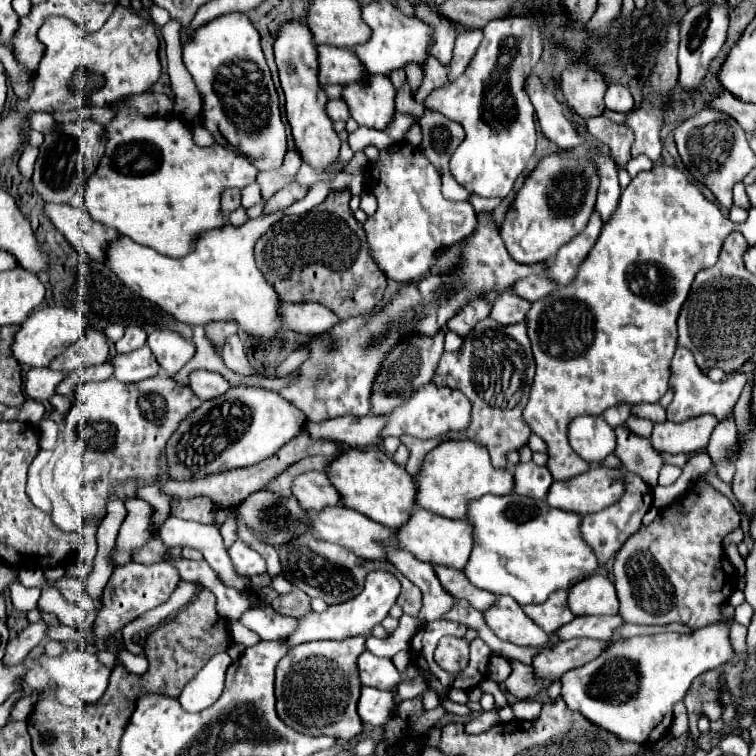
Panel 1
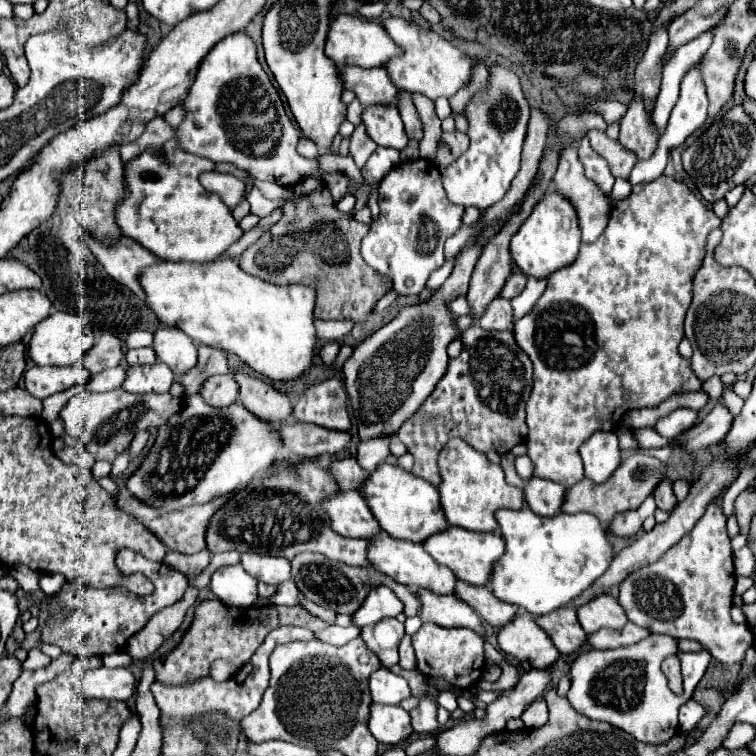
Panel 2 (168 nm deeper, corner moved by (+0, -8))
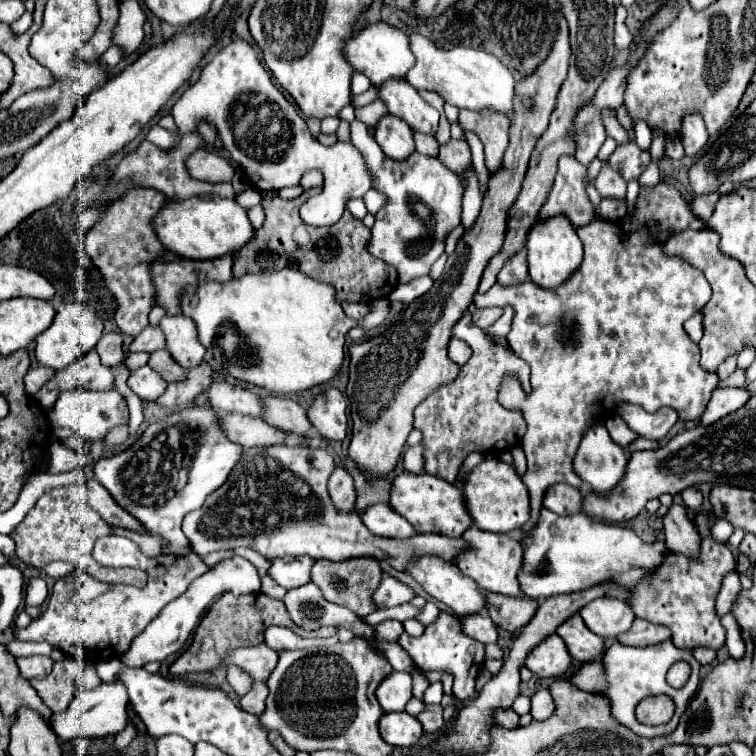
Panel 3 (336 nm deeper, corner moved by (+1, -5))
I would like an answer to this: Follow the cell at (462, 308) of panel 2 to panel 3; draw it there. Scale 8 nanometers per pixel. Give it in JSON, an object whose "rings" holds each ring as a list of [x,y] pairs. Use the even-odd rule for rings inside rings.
{"rings":[[[661,181],[655,187],[641,187],[633,211],[623,219],[609,221],[599,217],[595,223],[577,229],[585,249],[583,261],[577,271],[557,287],[557,291],[551,293],[551,289],[535,287],[531,281],[519,287],[499,287],[495,283],[485,295],[473,297],[477,309],[491,305],[511,305],[515,309],[507,341],[515,355],[525,359],[531,367],[533,391],[531,395],[525,395],[519,405],[527,421],[527,433],[521,439],[521,447],[527,455],[527,471],[521,479],[531,495],[530,519],[521,528],[522,537],[529,535],[539,520],[543,491],[547,487],[555,483],[581,487],[581,479],[573,471],[573,457],[591,419],[599,423],[609,419],[619,403],[635,403],[649,413],[661,407],[673,407],[685,421],[703,415],[719,377],[717,373],[707,373],[699,367],[699,347],[687,339],[683,323],[705,307],[711,299],[711,287],[703,273],[683,257],[663,253],[661,233],[667,233],[669,239],[687,229],[699,231],[705,227],[707,223],[693,213],[691,201],[687,201],[673,185]]]}

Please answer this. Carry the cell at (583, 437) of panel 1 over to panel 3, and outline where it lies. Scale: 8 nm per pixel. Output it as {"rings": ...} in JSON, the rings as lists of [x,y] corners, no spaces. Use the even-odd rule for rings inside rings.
{"rings":[[[597,423],[587,431],[573,461],[573,469],[581,481],[599,495],[607,493],[621,481],[625,465],[625,449],[611,439],[603,423]]]}

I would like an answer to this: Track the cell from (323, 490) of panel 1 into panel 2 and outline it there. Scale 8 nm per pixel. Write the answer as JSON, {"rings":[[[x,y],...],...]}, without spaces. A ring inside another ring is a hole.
{"rings":[[[340,492],[324,502],[324,510],[330,514],[332,528],[350,538],[372,538],[380,532],[372,510],[358,492]]]}

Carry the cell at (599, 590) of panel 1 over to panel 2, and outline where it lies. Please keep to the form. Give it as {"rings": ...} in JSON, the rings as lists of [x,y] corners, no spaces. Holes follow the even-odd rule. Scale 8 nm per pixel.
{"rings":[[[602,594],[578,608],[578,620],[586,634],[594,634],[600,628],[622,628],[628,622],[628,616],[624,614],[624,608],[618,604],[616,598],[612,598],[610,594]]]}

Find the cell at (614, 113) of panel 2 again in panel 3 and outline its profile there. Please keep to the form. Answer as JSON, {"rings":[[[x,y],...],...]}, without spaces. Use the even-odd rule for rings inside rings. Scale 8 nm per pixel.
{"rings":[[[605,107],[601,113],[603,113],[603,125],[605,125],[607,135],[609,135],[609,137],[613,137],[619,145],[621,145],[621,143],[625,143],[625,141],[629,141],[629,135],[627,135],[627,131],[621,127],[621,123],[617,121],[615,111],[613,111],[613,109],[609,109],[609,107]]]}

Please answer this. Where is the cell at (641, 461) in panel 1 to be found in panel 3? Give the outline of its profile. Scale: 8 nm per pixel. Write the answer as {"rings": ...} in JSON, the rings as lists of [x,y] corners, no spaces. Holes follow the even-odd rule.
{"rings":[[[673,503],[663,517],[663,529],[665,529],[665,545],[673,551],[685,553],[685,555],[697,555],[699,549],[699,535],[687,517],[687,511],[683,505]]]}

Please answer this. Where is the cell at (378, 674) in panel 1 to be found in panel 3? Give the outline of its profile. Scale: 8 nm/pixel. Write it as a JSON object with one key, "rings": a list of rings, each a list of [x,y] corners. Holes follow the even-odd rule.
{"rings":[[[393,671],[391,675],[387,675],[379,683],[375,695],[377,695],[377,701],[383,707],[383,711],[387,711],[387,713],[389,711],[403,711],[405,703],[413,697],[413,693],[411,693],[411,675]]]}

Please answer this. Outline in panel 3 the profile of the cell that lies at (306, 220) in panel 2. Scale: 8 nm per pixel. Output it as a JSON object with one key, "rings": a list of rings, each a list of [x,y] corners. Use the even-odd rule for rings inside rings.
{"rings":[[[317,189],[311,191],[303,191],[301,197],[285,201],[285,199],[273,199],[273,201],[263,201],[265,207],[265,223],[261,229],[255,231],[255,237],[243,245],[237,253],[233,253],[233,275],[245,275],[245,273],[261,273],[261,271],[281,271],[283,267],[289,265],[289,261],[295,261],[297,267],[301,269],[301,273],[305,273],[307,277],[315,279],[315,281],[323,281],[327,285],[331,285],[335,289],[335,299],[337,303],[343,301],[371,301],[375,297],[385,297],[389,295],[395,285],[397,285],[397,271],[395,267],[371,257],[365,249],[367,239],[369,239],[369,229],[363,225],[361,219],[355,219],[353,215],[349,215],[347,211],[343,213],[343,217],[331,225],[331,227],[309,227],[299,219],[299,205],[307,199],[317,195]]]}

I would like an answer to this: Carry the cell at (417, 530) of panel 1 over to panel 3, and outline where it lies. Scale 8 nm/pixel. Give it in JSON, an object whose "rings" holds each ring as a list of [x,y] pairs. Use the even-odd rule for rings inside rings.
{"rings":[[[473,525],[463,533],[463,541],[467,543],[465,551],[459,551],[459,555],[455,555],[453,561],[467,577],[471,577],[483,591],[515,595],[515,597],[521,593],[517,571],[519,571],[519,563],[523,561],[523,549],[521,549],[521,543],[513,535],[485,533]]]}

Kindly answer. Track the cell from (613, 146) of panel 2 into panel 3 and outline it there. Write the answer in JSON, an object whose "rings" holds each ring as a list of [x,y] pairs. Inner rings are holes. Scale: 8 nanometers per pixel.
{"rings":[[[607,161],[601,167],[599,177],[595,179],[595,187],[601,193],[601,197],[625,197],[627,183],[623,181],[621,173],[615,171]]]}

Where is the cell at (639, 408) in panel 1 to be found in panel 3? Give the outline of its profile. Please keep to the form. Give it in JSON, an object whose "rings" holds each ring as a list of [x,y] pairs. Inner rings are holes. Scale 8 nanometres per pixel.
{"rings":[[[737,369],[731,377],[726,380],[721,380],[718,387],[740,387],[745,385],[745,371],[743,369]]]}

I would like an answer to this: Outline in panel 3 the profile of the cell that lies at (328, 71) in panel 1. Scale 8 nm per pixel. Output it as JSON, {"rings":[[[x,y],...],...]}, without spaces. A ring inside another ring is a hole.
{"rings":[[[387,79],[377,87],[377,95],[391,115],[409,123],[415,131],[435,135],[439,111],[427,105],[405,79]]]}

